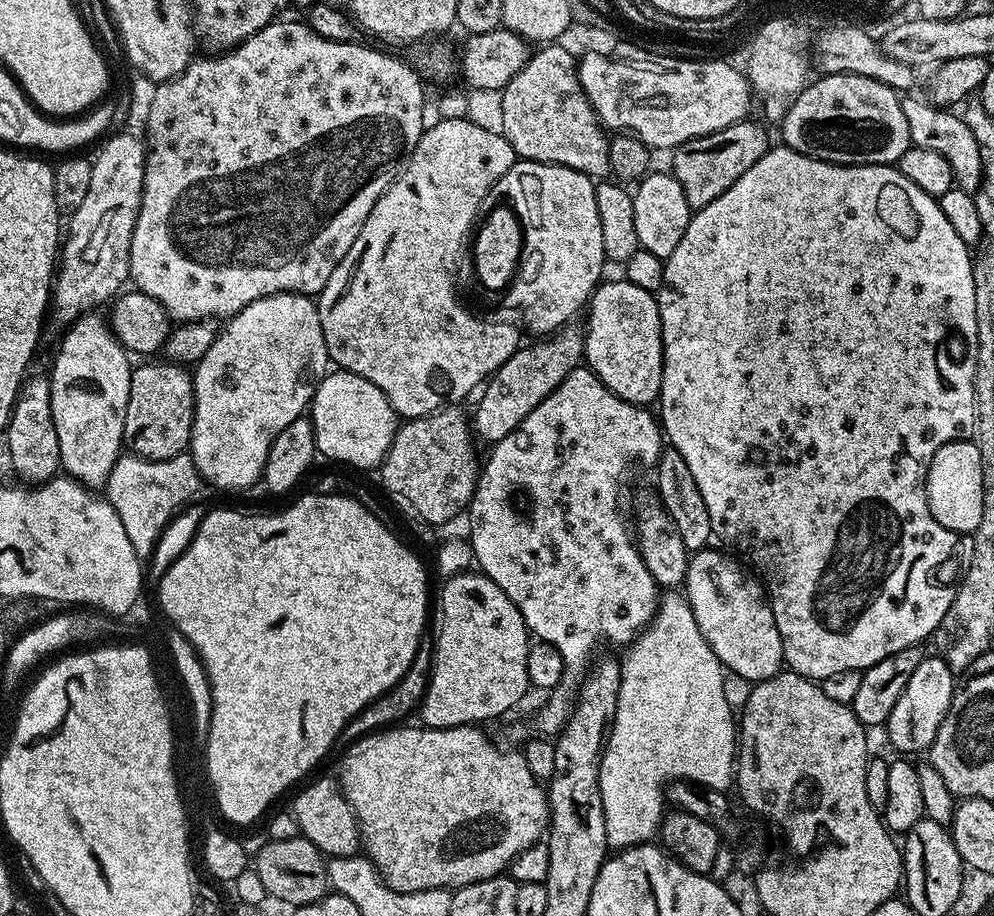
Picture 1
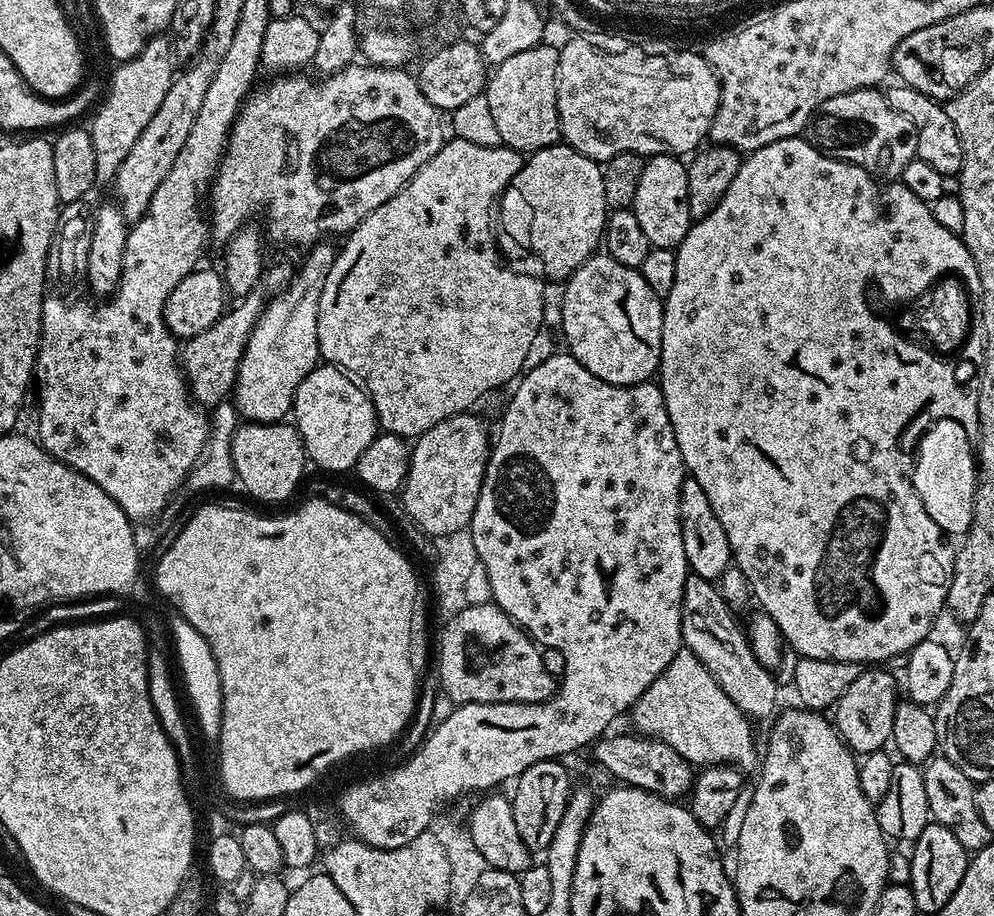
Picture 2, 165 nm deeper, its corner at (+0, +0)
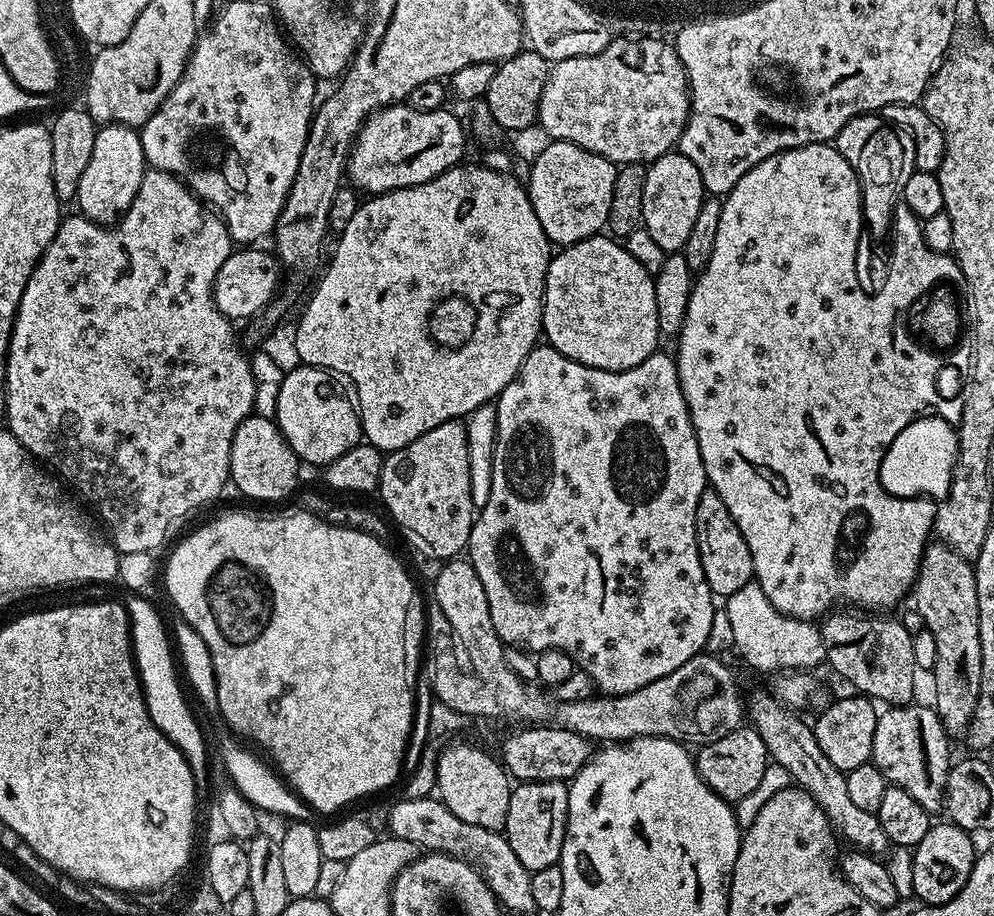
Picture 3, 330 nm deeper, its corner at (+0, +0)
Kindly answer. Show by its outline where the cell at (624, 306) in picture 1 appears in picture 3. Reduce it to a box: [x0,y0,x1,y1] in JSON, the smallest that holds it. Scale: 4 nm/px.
[542,234,662,372]

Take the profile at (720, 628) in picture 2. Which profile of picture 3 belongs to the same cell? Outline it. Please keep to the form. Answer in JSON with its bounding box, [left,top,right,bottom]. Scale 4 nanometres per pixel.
[746,691,890,858]

